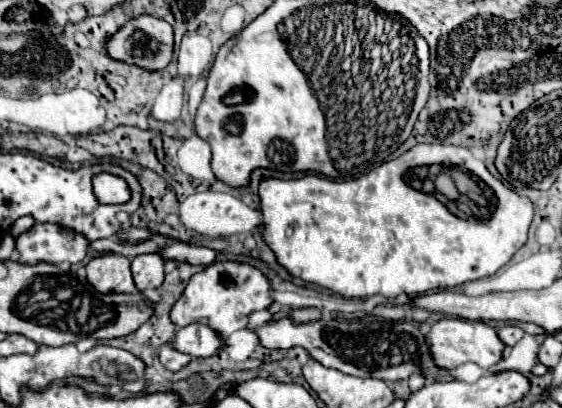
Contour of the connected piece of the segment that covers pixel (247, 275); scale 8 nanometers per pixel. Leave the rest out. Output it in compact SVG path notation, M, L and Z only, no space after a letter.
M215 261L205 267L205 271L199 271L189 279L183 295L171 309L171 321L177 327L203 323L215 329L221 337L227 337L237 329L245 329L253 311L265 311L271 305L271 281L261 273L259 267L239 261Z

